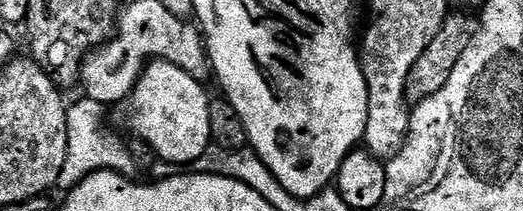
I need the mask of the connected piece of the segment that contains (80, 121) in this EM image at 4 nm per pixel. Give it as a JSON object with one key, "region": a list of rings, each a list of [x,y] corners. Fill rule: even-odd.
{"region":[[[81,97],[80,101],[71,103],[67,112],[67,156],[63,172],[57,182],[57,187],[69,191],[94,171],[108,170],[118,172],[124,178],[135,179],[139,170],[130,156],[127,143],[114,134],[108,134],[104,126],[106,122],[105,105],[88,97]]]}

